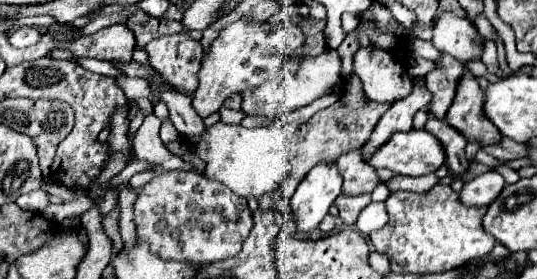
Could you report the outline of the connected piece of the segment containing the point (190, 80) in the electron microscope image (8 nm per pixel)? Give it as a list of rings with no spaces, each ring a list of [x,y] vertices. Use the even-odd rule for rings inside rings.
[[[187,30],[171,36],[159,36],[145,46],[149,64],[171,82],[177,90],[187,94],[197,90],[197,72],[201,68],[203,48]]]

